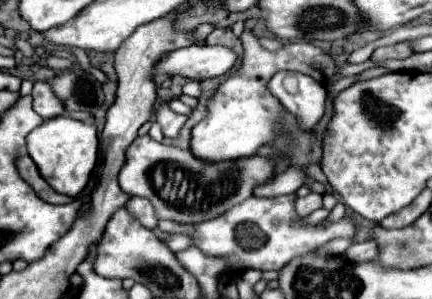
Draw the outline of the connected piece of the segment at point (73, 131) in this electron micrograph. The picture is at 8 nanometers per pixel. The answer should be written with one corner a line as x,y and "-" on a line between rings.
56,116
42,122
26,138
28,156
36,162
42,178
60,194
76,198
88,184
98,160
98,134
94,124
74,120
70,116

